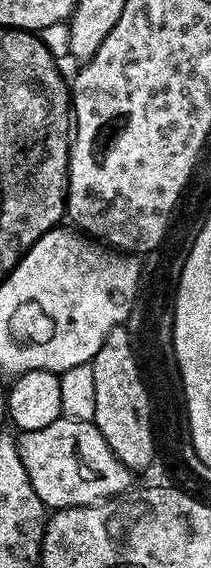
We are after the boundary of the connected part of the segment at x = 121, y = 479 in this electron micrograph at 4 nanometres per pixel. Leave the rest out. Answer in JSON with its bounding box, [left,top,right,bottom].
[18,417,133,511]

